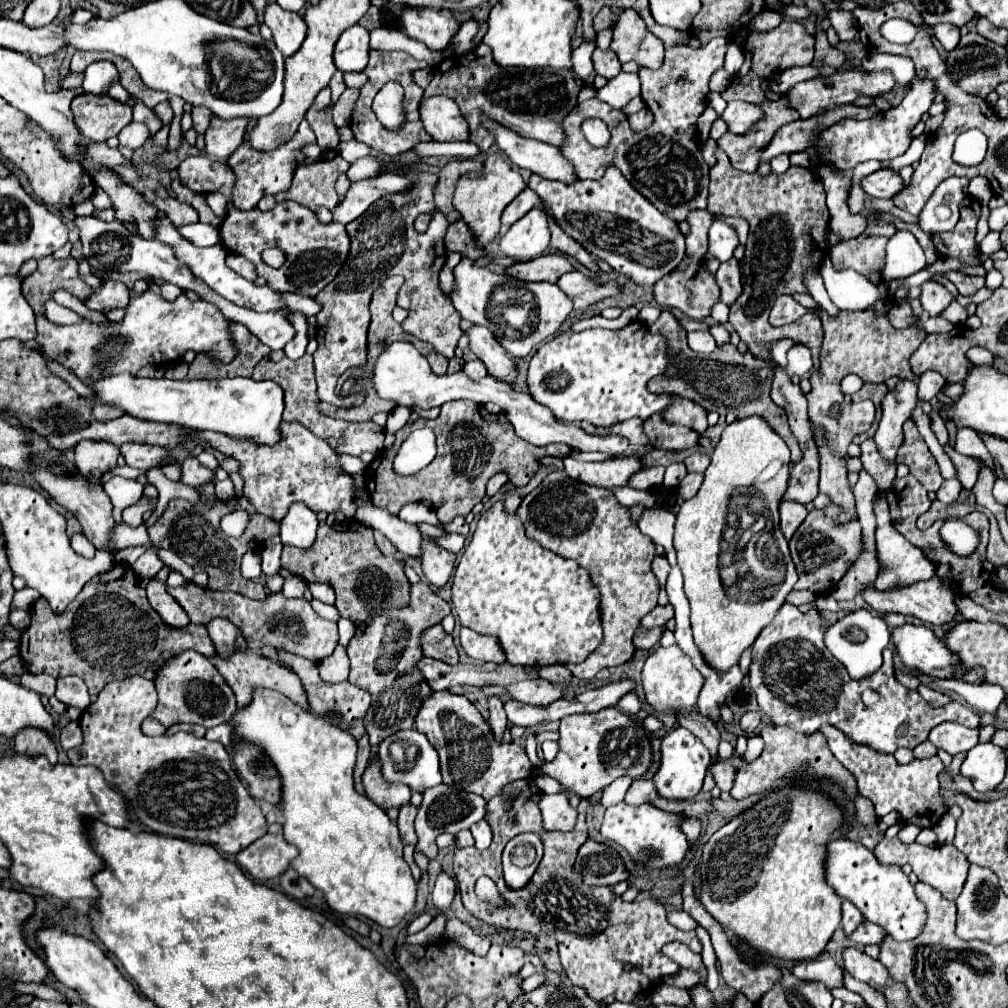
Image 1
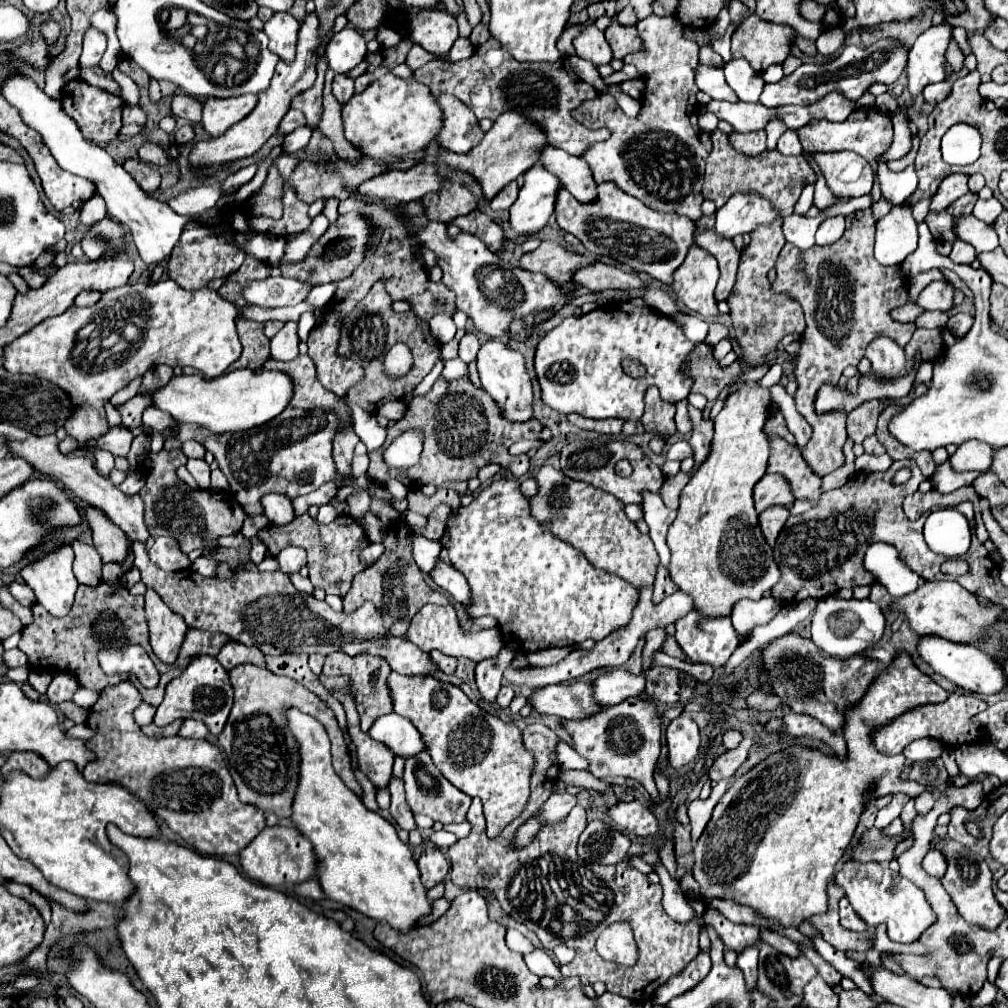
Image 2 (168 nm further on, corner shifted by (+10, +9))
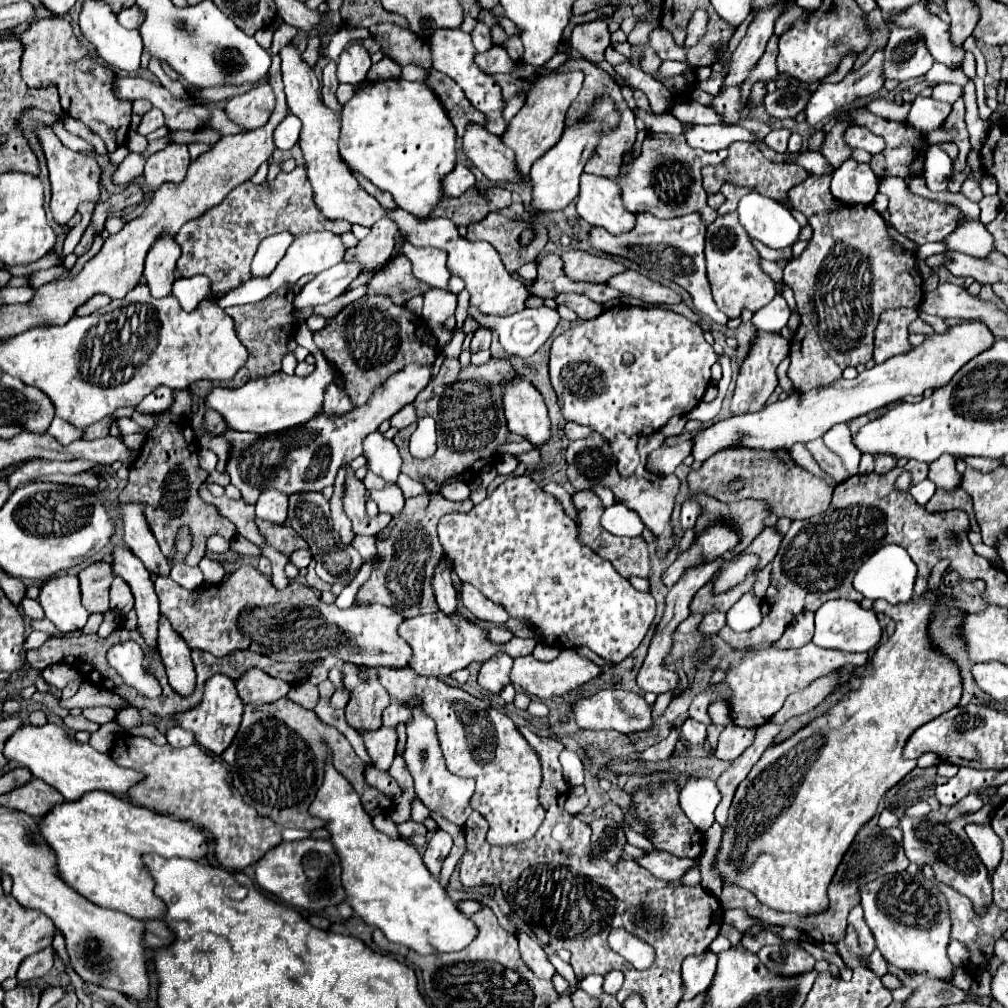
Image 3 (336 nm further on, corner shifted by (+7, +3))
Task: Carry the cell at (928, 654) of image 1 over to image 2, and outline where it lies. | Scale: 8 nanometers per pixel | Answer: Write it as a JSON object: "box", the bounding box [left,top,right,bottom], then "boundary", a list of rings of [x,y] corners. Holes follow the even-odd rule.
{"box":[917,636,1007,694],"boundary":[[[923,636],[919,642],[917,652],[921,654],[921,658],[941,676],[945,676],[947,680],[955,682],[957,686],[969,690],[969,692],[979,692],[979,694],[997,694],[1001,690],[1005,690],[1007,680],[1005,680],[1005,670],[1003,664],[997,662],[995,658],[991,658],[989,654],[985,654],[983,650],[975,648],[975,646],[963,646],[963,644],[955,644],[949,640],[943,640],[939,636]]]}

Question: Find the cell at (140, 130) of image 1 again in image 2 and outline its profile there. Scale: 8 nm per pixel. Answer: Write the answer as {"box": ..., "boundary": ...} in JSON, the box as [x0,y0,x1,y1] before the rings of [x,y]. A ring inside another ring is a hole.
{"box":[123,106,147,124],"boundary":[[[125,106],[123,110],[123,124],[145,124],[147,122],[147,114],[141,110],[141,106]]]}

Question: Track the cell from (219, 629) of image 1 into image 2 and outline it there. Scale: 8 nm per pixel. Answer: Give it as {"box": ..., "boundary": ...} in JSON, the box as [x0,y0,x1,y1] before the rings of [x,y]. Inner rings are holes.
{"box":[217,642,265,670],"boundary":[[[227,642],[221,652],[217,654],[217,660],[223,664],[225,670],[233,670],[233,666],[241,666],[243,662],[249,662],[249,664],[257,664],[261,668],[265,668],[265,656],[261,650],[257,650],[255,646],[253,648],[247,648],[239,642]]]}

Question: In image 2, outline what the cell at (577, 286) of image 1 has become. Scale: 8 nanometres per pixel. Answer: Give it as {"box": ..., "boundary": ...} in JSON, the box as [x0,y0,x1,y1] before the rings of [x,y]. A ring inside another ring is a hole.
{"box":[573,262,647,290],"boundary":[[[597,262],[593,266],[581,268],[575,272],[573,282],[579,282],[581,286],[589,290],[635,290],[635,288],[647,288],[647,284],[635,274],[635,272],[625,272],[613,264]]]}

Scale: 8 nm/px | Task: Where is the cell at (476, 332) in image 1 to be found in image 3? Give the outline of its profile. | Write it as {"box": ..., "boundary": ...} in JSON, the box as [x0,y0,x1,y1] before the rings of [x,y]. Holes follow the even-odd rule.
{"box":[500,374,550,446],"boundary":[[[520,374],[500,382],[500,388],[508,430],[524,436],[534,446],[542,446],[550,438],[550,420],[542,394]]]}

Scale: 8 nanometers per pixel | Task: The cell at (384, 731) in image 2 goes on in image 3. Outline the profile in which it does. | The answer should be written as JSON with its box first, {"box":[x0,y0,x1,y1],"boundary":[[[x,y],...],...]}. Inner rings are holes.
{"box":[382,702,412,728],"boundary":[[[392,702],[382,714],[384,728],[396,728],[398,724],[410,724],[410,720],[412,720],[412,710],[406,704],[398,704],[398,702]]]}

